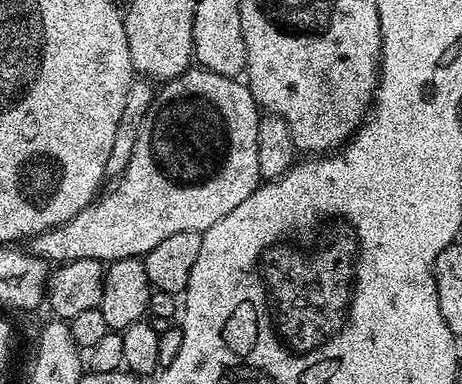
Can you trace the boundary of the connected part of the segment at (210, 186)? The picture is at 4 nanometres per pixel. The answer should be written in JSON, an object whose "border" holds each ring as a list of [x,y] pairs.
{"border":[[[189,68],[182,76],[159,87],[150,115],[150,129],[139,140],[126,172],[109,194],[101,193],[78,216],[66,224],[37,234],[31,239],[31,253],[47,258],[49,263],[63,264],[79,258],[102,263],[148,254],[162,240],[177,232],[209,230],[222,216],[234,212],[246,196],[261,185],[258,168],[258,124],[262,111],[243,81],[220,76],[203,68]]]}

